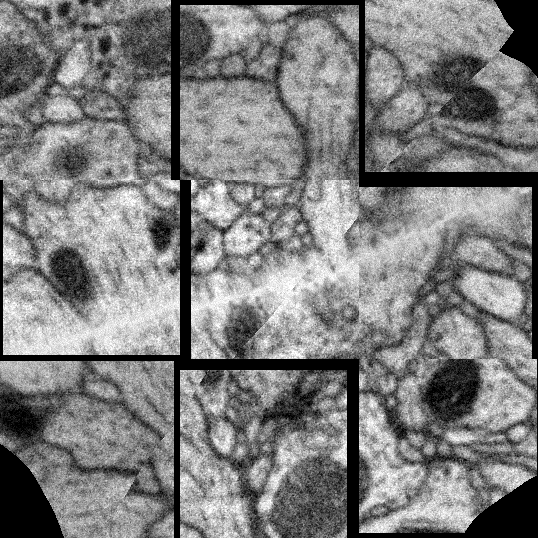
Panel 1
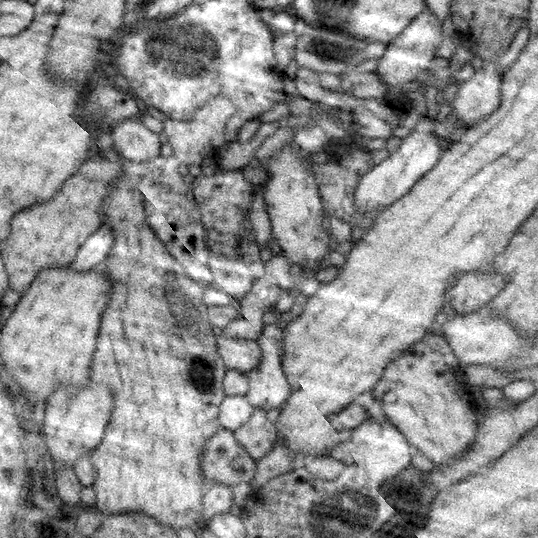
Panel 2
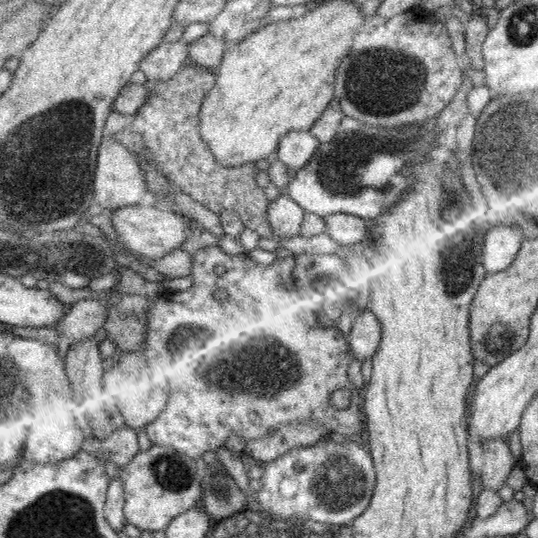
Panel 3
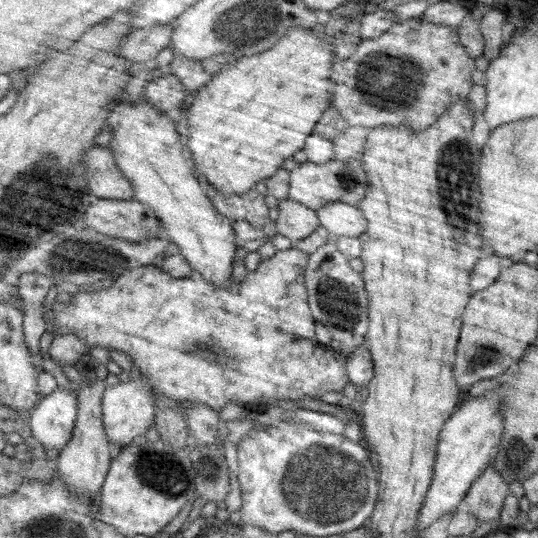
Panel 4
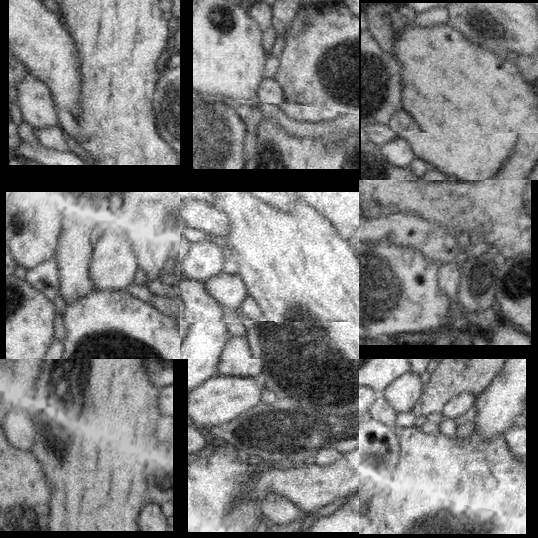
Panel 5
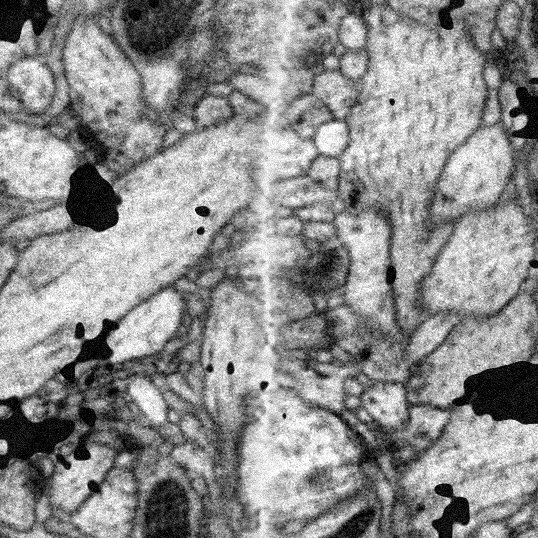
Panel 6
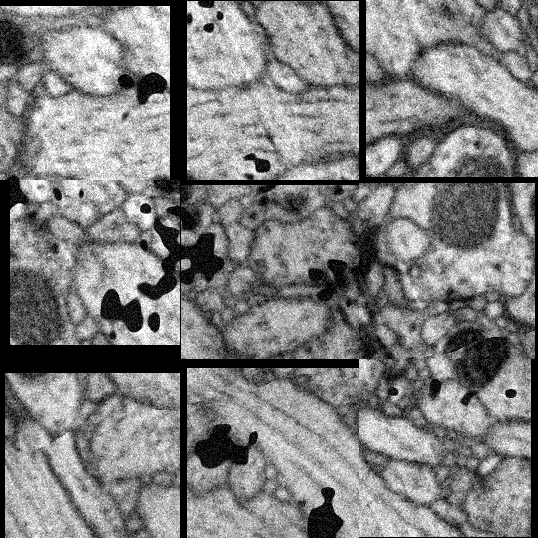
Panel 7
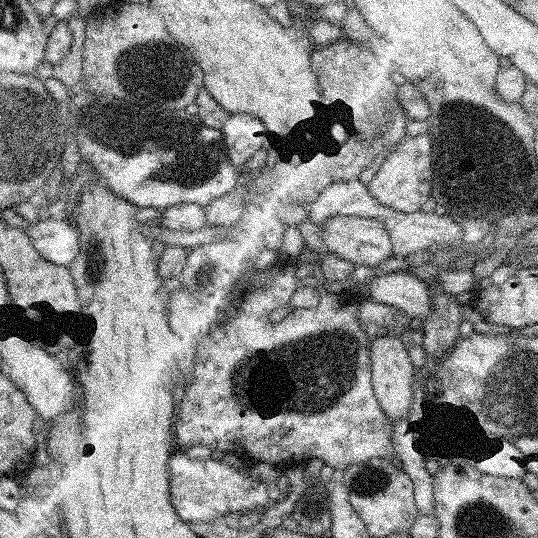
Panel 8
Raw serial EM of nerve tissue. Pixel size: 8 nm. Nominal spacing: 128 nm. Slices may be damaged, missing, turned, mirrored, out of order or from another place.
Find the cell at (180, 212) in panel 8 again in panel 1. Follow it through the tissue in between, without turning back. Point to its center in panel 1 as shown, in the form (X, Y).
(205, 247)

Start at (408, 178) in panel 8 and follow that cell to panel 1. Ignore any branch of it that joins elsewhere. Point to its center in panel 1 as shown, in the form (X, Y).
(385, 76)

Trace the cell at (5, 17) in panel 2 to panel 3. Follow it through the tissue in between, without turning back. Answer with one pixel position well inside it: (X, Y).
(499, 461)

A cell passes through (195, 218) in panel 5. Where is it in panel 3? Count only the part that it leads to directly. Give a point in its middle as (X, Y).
(193, 7)

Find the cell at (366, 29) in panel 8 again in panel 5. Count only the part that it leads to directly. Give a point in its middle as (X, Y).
(205, 260)

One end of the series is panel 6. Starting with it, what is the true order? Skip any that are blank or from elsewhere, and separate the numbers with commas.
6, 2, 7, 1, 4, 5, 3, 8

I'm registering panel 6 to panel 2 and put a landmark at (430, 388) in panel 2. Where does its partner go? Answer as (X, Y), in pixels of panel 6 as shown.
(115, 125)

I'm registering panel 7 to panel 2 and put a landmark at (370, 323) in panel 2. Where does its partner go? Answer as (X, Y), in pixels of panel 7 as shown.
(198, 389)

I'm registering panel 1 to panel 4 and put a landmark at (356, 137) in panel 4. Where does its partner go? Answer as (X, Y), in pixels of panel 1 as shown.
(139, 189)

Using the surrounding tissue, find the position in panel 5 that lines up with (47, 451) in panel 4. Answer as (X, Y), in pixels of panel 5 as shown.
(115, 281)

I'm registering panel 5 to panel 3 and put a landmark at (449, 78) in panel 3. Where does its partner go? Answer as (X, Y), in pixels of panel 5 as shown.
(294, 67)

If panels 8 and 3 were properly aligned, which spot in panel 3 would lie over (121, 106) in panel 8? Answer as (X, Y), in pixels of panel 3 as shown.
(413, 115)

